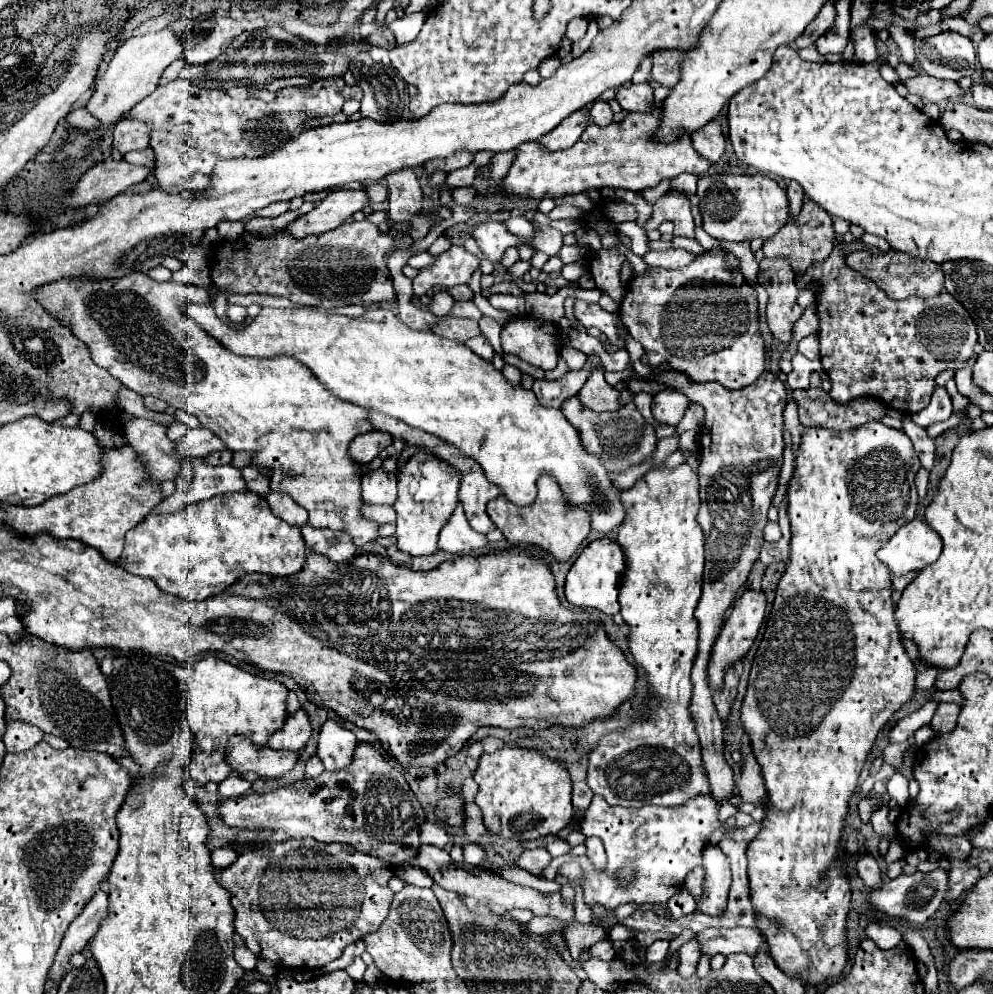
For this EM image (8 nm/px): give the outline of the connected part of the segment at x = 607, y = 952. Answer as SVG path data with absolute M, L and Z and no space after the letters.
M600 941L591 947L593 958L611 960L616 956L615 950L608 941Z

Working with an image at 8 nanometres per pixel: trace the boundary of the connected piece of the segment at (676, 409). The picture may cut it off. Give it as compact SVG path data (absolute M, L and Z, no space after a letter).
M661 391L655 395L653 399L653 415L659 423L667 423L667 425L677 425L683 415L685 409L689 407L689 399L685 399L683 393L677 391Z

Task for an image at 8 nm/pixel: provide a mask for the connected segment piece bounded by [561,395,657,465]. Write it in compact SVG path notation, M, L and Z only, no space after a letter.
M573 395L561 405L561 411L569 419L569 423L579 429L585 449L595 455L607 455L607 453L615 455L617 453L621 455L621 459L631 459L631 465L639 465L657 447L655 429L643 419L643 415L635 409L633 403L623 405L619 411L613 411L613 413L595 413L595 411L585 409L585 405L579 403L577 395Z

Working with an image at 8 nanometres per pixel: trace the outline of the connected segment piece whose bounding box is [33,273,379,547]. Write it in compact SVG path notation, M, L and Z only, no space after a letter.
M133 273L133 275L121 277L121 279L101 279L101 281L99 279L59 279L57 283L45 283L45 287L39 287L37 291L33 291L33 299L39 299L39 303L45 305L45 311L49 311L49 315L53 315L53 319L65 323L65 327L67 327L67 321L69 321L69 329L73 329L73 335L77 335L77 339L81 339L89 347L93 361L97 365L105 367L125 387L129 387L131 391L135 391L139 395L153 395L153 397L159 397L159 399L165 399L171 407L185 409L185 411L193 413L201 421L203 427L211 429L217 437L221 437L225 441L227 449L231 449L231 451L253 451L255 457L251 459L251 465L271 469L271 477L269 477L271 479L271 491L279 489L279 491L289 493L309 513L309 523L313 527L327 527L327 529L345 531L353 537L353 543L357 547L365 545L367 541L377 539L379 523L373 523L373 521L365 519L359 511L361 509L360 485L362 474L359 472L359 466L355 466L355 462L349 457L351 439L355 435L361 435L361 433L373 429L373 425L367 421L367 411L353 405L353 403L341 403L341 399L333 399L333 393L325 391L325 387L321 387L321 383L317 383L317 377L309 371L309 367L305 367L301 361L295 361L289 355L259 359L259 357L243 357L243 355L229 353L229 349L225 349L217 339L213 339L209 333L205 333L205 329L201 329L189 315L185 315L181 311L181 307L189 301L211 303L205 289L195 287L195 285L183 285L183 283L177 283L177 281L159 283L159 281L153 281L145 273Z

